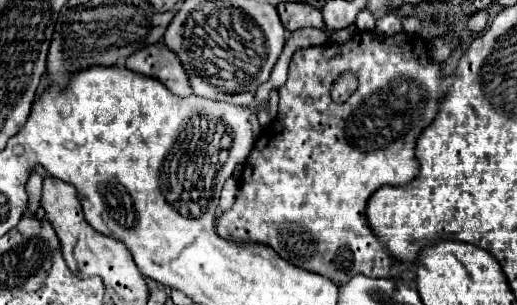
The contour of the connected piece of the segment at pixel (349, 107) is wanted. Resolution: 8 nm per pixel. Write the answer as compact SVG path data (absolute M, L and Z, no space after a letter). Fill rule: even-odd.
M359 32L355 34L351 40L347 42L327 42L323 46L317 48L305 48L305 50L297 50L293 54L291 60L291 68L289 68L289 78L287 82L279 88L279 114L277 118L271 122L271 126L261 130L261 136L257 138L253 152L249 154L247 162L243 164L243 174L239 180L239 192L235 196L235 202L229 210L225 210L219 218L217 218L217 234L229 240L251 240L251 242L261 242L271 246L283 260L291 262L293 266L299 266L303 270L311 270L315 274L321 274L329 280L333 280L335 284L343 284L347 280L351 280L351 276L355 274L365 274L365 276L375 276L375 278L391 278L389 270L393 264L393 258L387 254L387 250L383 248L383 244L375 238L373 230L367 224L365 218L365 204L369 200L369 196L381 188L381 186L395 186L395 184L409 184L417 174L419 174L419 162L415 158L415 144L419 134L433 122L433 118L439 112L439 102L443 100L443 66L435 64L429 58L429 44L427 40L423 40L417 34L395 34L395 36L379 36L375 32ZM351 70L357 74L359 78L359 88L355 94L351 94L351 98L345 104L335 104L329 96L331 84L345 72Z

